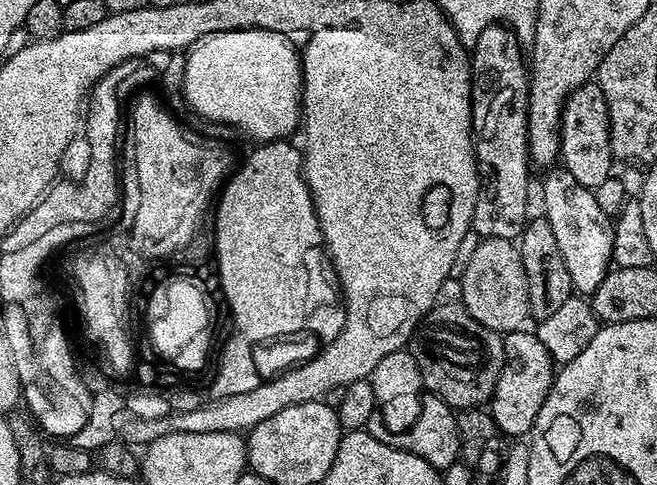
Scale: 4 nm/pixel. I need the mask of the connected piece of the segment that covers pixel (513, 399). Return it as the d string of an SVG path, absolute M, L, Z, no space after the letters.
M517 330L503 333L504 369L492 392L490 413L494 422L505 437L524 438L531 433L534 422L538 418L538 410L542 410L542 402L552 389L554 379L554 361L550 350L542 346L539 335L535 331Z

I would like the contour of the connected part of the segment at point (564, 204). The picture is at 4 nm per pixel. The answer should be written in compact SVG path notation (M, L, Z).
M552 166L544 176L544 212L558 241L558 251L570 270L572 287L577 293L591 294L598 290L602 278L613 267L615 230L613 217L598 207L595 191L574 179L574 174L562 166Z

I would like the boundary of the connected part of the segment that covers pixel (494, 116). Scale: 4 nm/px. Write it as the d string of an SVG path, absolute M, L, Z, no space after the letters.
M491 24L471 45L472 61L472 145L476 147L476 165L480 189L474 206L472 232L477 237L506 238L515 241L530 219L528 213L528 86L530 64L516 33L507 24Z

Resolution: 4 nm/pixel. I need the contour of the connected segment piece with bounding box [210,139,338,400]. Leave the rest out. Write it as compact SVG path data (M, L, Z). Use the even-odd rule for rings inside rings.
M287 139L270 140L256 146L245 158L244 165L232 177L227 177L228 185L225 186L224 193L218 196L215 267L220 268L220 284L228 299L230 320L240 320L240 336L230 340L232 344L223 341L228 352L219 349L220 369L212 380L212 400L234 398L234 394L246 394L249 390L254 390L254 386L258 386L262 379L254 366L253 351L261 344L303 333L303 328L311 322L315 312L322 311L327 304L332 304L335 300L337 303L338 300L337 285L330 279L326 267L324 235L320 232L316 207L308 183L304 180L302 152L297 145L295 148L288 143L292 142Z

